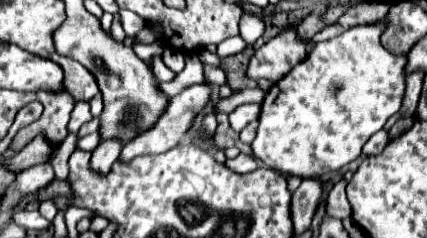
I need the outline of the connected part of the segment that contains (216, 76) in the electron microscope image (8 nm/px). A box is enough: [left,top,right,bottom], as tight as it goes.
[204,65,226,85]

